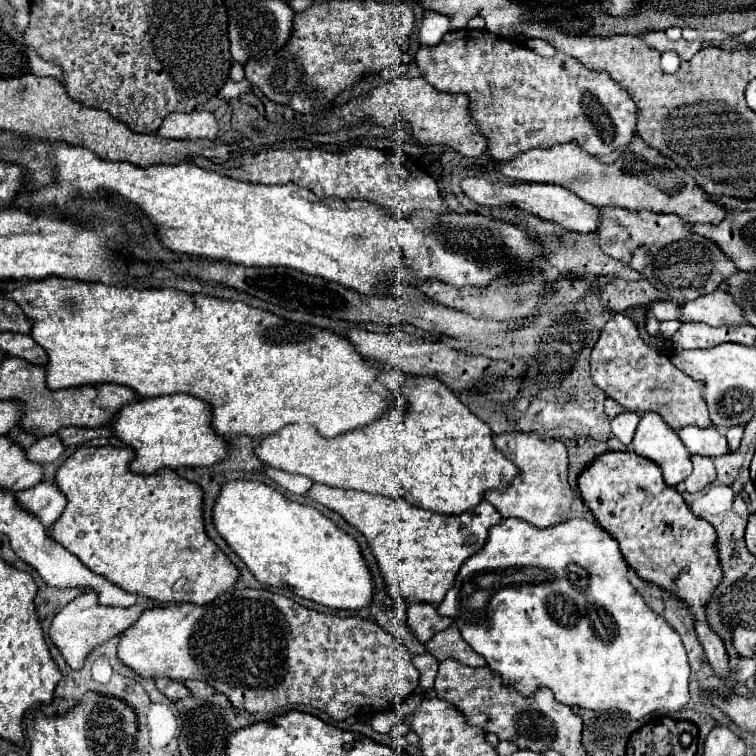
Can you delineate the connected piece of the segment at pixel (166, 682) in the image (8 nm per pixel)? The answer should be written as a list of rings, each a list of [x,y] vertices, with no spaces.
[[[155,678],[155,684],[173,702],[181,700],[181,698],[187,698],[191,694],[189,688],[183,682],[177,682],[177,680],[171,680],[171,678]]]

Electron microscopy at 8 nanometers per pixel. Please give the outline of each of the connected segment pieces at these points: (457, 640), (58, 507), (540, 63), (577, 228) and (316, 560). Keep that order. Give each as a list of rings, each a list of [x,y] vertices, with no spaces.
[[[451,624],[447,630],[441,630],[439,634],[435,634],[425,646],[427,646],[427,652],[433,654],[439,662],[445,658],[457,658],[459,662],[463,662],[467,666],[487,666],[485,658],[481,654],[477,654],[463,640],[463,636],[455,624]]]
[[[41,482],[39,486],[17,492],[17,500],[21,502],[21,506],[25,506],[25,510],[37,514],[47,530],[67,506],[65,494],[51,482]]]
[[[455,30],[455,32],[447,32],[441,40],[439,46],[435,48],[419,48],[417,52],[417,64],[421,68],[421,74],[427,78],[429,84],[433,84],[437,90],[443,90],[443,92],[465,92],[469,98],[471,98],[471,114],[477,118],[477,124],[479,124],[479,130],[489,136],[489,154],[497,160],[497,162],[509,162],[513,158],[517,158],[519,154],[531,150],[531,148],[551,148],[555,144],[567,144],[567,142],[577,142],[585,152],[593,154],[593,156],[605,156],[605,154],[611,154],[613,150],[625,146],[629,142],[629,138],[633,136],[635,132],[635,104],[633,100],[629,98],[629,94],[609,78],[609,74],[605,72],[597,72],[597,70],[589,70],[585,68],[577,58],[573,56],[565,56],[563,52],[557,52],[555,56],[551,58],[543,58],[539,54],[535,54],[533,50],[525,48],[525,46],[519,46],[519,42],[515,40],[507,40],[507,38],[501,38],[497,34],[491,34],[487,30]]]
[[[467,178],[461,184],[463,192],[477,204],[481,206],[499,206],[499,204],[515,204],[517,208],[535,214],[543,220],[557,222],[565,230],[579,232],[579,234],[597,234],[599,230],[599,208],[591,206],[589,202],[581,200],[577,194],[563,186],[553,186],[553,184],[529,184],[529,182],[515,182],[515,184],[505,184],[505,182],[487,182],[483,178]]]
[[[235,480],[223,484],[213,520],[263,586],[291,588],[297,596],[331,610],[361,610],[373,602],[375,582],[357,540],[319,510],[291,502],[267,484]]]

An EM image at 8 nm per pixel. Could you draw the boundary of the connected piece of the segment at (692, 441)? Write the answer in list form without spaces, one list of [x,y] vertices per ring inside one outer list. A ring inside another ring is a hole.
[[[685,426],[685,430],[679,430],[677,434],[691,454],[707,458],[725,458],[731,454],[731,448],[725,442],[723,432],[719,432],[717,428],[697,430],[695,426]]]

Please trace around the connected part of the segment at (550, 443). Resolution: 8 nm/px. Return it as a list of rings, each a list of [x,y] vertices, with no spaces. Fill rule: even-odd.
[[[503,434],[503,436],[495,438],[495,444],[515,466],[519,466],[521,474],[519,474],[519,478],[515,478],[511,482],[507,492],[489,492],[489,494],[485,494],[485,500],[491,502],[503,518],[519,518],[519,520],[525,520],[537,528],[549,528],[549,526],[565,522],[571,516],[571,504],[575,498],[575,494],[569,486],[567,446],[555,438],[539,438],[535,434]]]

